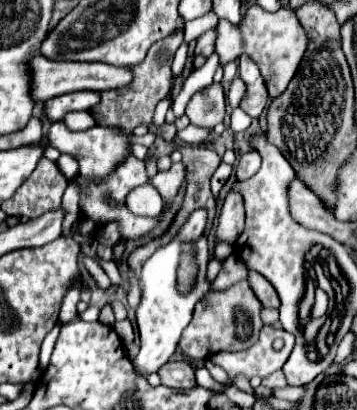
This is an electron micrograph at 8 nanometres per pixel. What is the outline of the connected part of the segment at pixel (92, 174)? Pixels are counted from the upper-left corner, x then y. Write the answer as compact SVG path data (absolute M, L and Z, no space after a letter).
M56 121L52 123L50 131L48 131L48 143L52 147L56 147L60 153L68 153L72 155L78 165L80 165L80 177L88 179L88 181L102 181L106 179L124 159L128 159L130 155L130 149L132 149L132 133L124 133L120 127L100 127L100 125L94 125L86 131L78 131L78 133L72 133L66 129L66 125L62 121Z

